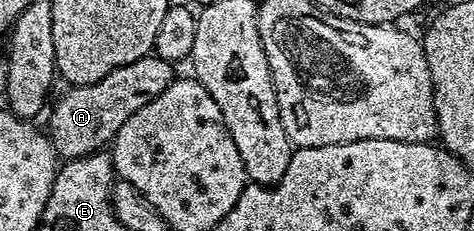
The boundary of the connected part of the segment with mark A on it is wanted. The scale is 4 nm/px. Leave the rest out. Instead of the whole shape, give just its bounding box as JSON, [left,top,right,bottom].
[49,54,177,161]

